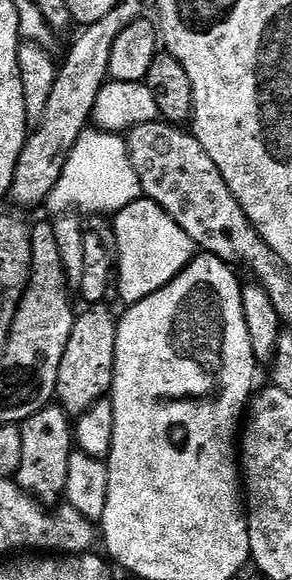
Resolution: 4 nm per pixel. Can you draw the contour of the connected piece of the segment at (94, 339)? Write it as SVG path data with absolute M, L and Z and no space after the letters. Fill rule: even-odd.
M108 303L88 305L85 313L73 321L67 350L63 350L63 362L59 362L56 403L70 418L81 416L95 402L106 399L113 387L115 370L115 342L118 317L108 308Z

